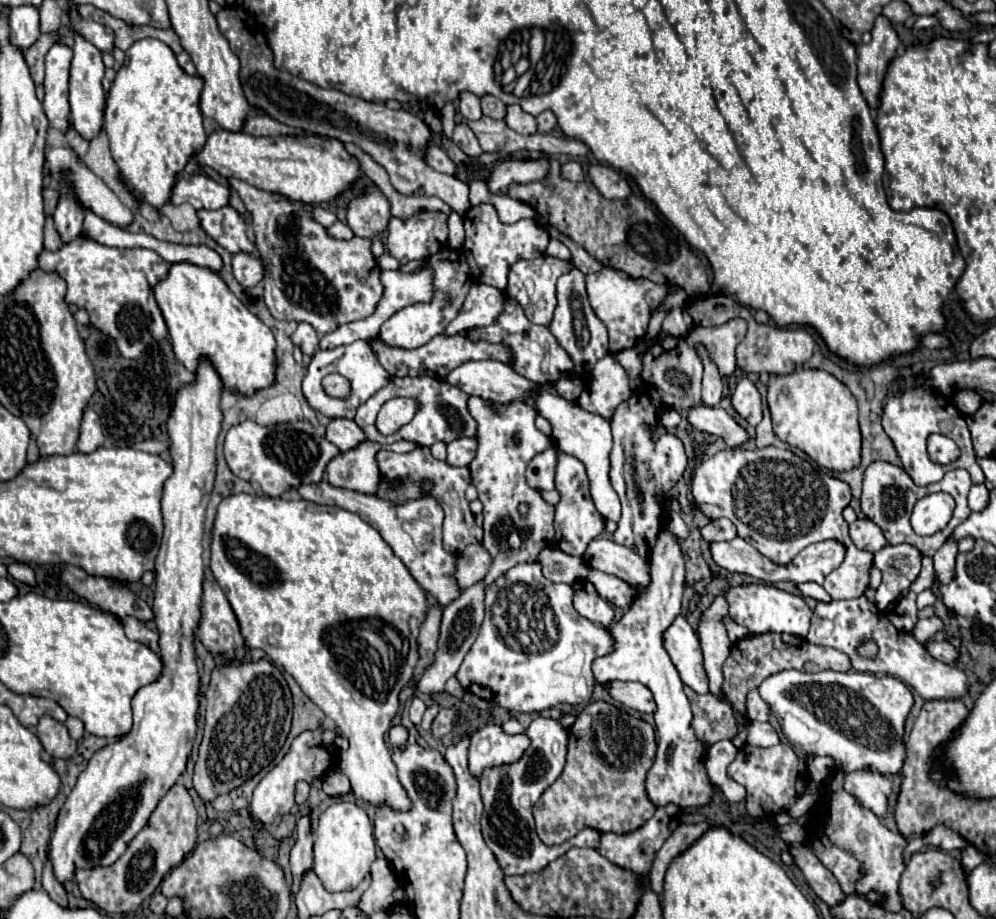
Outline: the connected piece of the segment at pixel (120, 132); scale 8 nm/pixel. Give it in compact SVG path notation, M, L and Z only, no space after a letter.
M141 39L125 51L125 65L116 73L113 87L109 91L107 109L105 109L105 131L111 143L111 155L119 167L119 175L127 191L139 189L143 195L141 201L149 203L155 209L161 209L171 195L175 175L183 171L185 163L197 153L205 141L203 115L199 109L199 93L203 79L199 75L187 75L175 59L175 53L159 39Z

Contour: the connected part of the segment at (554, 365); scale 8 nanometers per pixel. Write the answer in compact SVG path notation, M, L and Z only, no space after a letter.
M511 299L505 301L503 313L499 315L499 319L493 325L471 329L469 339L471 341L483 339L483 341L493 343L493 345L497 345L497 343L507 345L511 349L511 353L513 353L511 367L519 375L527 377L533 383L555 383L555 381L559 381L563 377L571 377L573 375L573 361L567 355L567 351L555 341L555 337L551 335L551 331L547 327L543 327L543 325L531 323L525 317L523 309L515 301L511 301Z

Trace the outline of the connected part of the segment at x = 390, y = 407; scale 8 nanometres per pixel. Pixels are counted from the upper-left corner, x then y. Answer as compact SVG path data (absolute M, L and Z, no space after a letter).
M389 399L377 415L377 429L383 435L395 433L401 425L413 419L415 409L417 409L417 403L413 399Z

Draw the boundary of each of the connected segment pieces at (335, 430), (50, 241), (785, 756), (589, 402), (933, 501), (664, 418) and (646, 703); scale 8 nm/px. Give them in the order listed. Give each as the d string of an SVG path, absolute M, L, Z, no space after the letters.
M331 419L325 427L325 437L335 445L339 447L341 451L347 451L347 449L353 449L357 447L365 435L363 431L359 429L359 425L355 425L355 421L351 419Z
M47 215L44 225L44 249L57 251L61 248L61 245L63 245L63 241L61 241L61 237L59 237L55 225L53 225L53 219Z
M745 743L745 747L739 749L735 761L729 765L727 775L747 789L745 801L747 801L747 811L751 817L777 815L781 811L787 811L803 793L809 781L805 761L797 757L787 743L779 743L773 747L753 747Z
M613 353L603 357L587 385L587 395L579 397L579 405L591 413L597 413L605 419L613 417L613 409L631 395L627 371L615 361Z
M931 493L917 501L911 521L919 535L933 535L945 529L953 513L953 499L947 493Z
M665 409L661 413L661 425L665 429L675 429L679 423L681 423L681 415L675 409Z
M615 679L615 681L607 681L603 687L609 691L609 695L615 701L619 701L619 703L635 709L635 711L641 711L641 713L653 713L655 711L653 695L643 683L617 681Z

